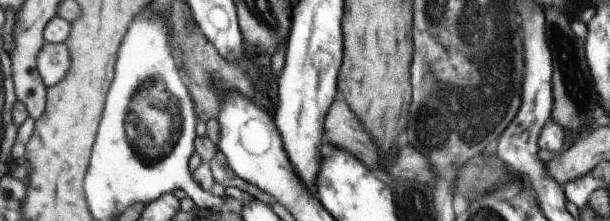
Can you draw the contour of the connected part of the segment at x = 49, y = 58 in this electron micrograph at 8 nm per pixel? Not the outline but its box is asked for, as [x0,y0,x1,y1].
[37,42,71,87]

